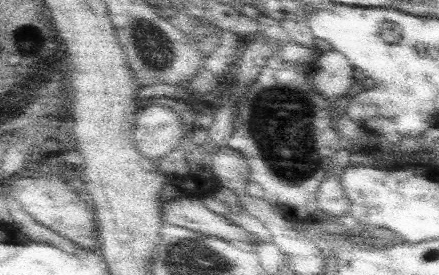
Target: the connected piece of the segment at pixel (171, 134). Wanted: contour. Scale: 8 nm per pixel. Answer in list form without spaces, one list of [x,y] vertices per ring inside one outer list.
[[[169,106],[142,109],[133,130],[133,140],[145,158],[156,161],[171,152],[184,137],[181,116]]]

